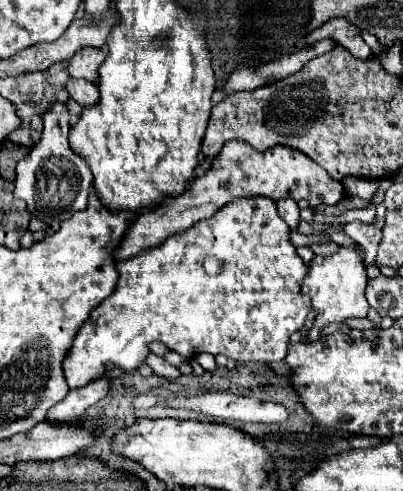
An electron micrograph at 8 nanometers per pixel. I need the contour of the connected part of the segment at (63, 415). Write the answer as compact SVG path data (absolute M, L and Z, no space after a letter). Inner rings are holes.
M106 377L98 379L98 381L92 381L92 383L84 385L84 387L72 389L62 403L54 405L48 411L46 421L50 421L50 423L76 421L90 405L104 399L108 395L108 389L110 389L110 379L106 379Z

